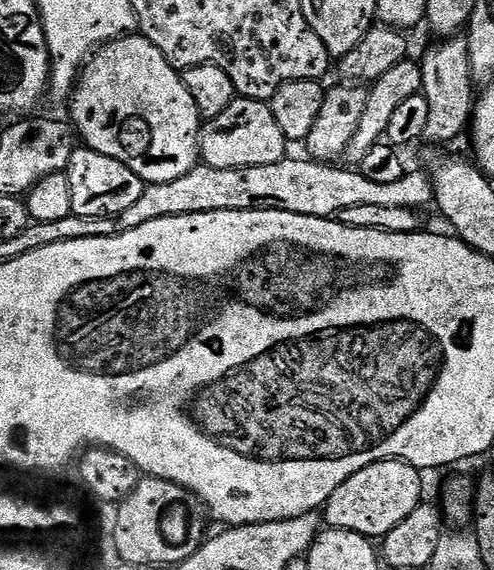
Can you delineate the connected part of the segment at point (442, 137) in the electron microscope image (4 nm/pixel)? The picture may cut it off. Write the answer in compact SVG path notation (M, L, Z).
M453 35L435 43L437 45L433 49L426 50L424 58L419 58L418 61L422 71L420 92L423 93L427 104L427 122L423 140L444 145L447 141L454 140L463 129L465 132L469 128L478 93L472 80L467 36Z

